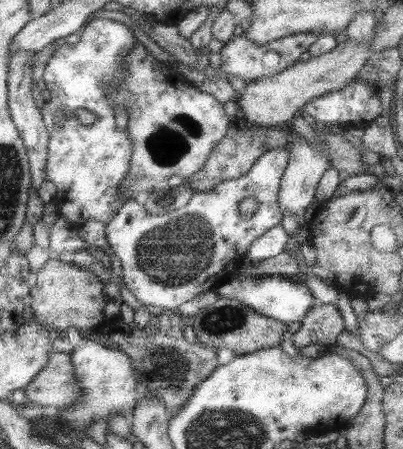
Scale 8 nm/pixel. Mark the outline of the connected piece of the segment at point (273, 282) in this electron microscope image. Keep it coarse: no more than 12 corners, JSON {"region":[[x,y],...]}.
{"region":[[232,278],[214,288],[286,325],[314,302],[296,279]]}

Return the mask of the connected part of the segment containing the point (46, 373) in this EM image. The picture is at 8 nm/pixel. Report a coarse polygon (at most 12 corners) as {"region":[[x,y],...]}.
{"region":[[50,351],[24,386],[33,406],[67,408],[79,385],[67,353]]}

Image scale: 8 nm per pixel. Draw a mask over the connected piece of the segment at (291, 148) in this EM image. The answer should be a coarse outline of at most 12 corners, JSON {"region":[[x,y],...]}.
{"region":[[303,139],[286,147],[276,193],[281,215],[301,220],[328,160]]}

